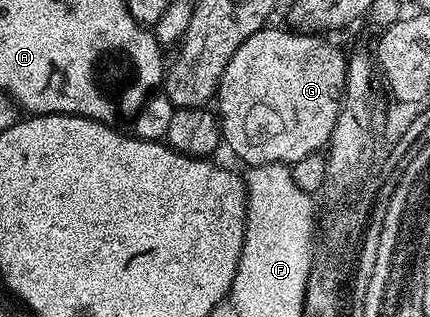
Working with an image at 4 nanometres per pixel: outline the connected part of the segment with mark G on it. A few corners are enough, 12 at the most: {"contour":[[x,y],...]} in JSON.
{"contour":[[267,25],[224,65],[216,114],[250,167],[329,144],[347,52]]}

